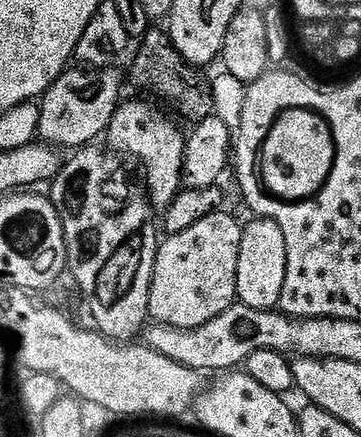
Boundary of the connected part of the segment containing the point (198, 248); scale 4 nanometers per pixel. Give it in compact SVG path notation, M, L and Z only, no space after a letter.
M225 209L217 211L211 217L203 217L203 221L191 225L191 229L183 229L183 233L175 233L160 240L149 298L149 317L152 322L175 325L175 329L193 329L207 325L207 321L219 317L223 309L238 302L237 274L243 223L227 212Z

